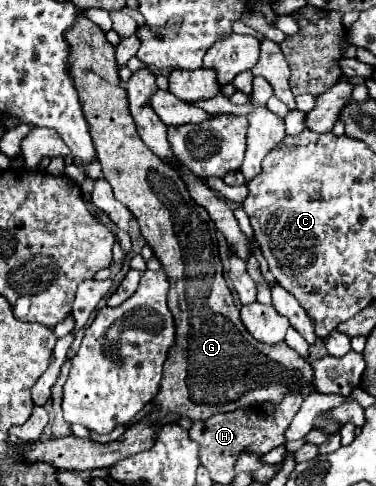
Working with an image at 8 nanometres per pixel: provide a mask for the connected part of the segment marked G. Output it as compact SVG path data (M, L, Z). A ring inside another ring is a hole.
M79 16L75 28L67 34L67 42L73 46L73 80L81 96L83 114L91 126L103 176L111 184L115 198L133 212L143 238L161 262L169 280L169 310L175 320L175 344L165 360L159 392L151 400L151 414L131 424L119 440L109 444L65 436L49 442L35 442L31 448L23 450L27 462L51 460L59 470L93 470L111 468L123 458L149 450L155 444L157 432L163 428L157 420L169 414L179 414L181 418L197 422L261 402L279 404L289 392L303 392L307 386L313 390L313 366L285 342L263 344L243 326L231 290L223 278L217 252L217 228L209 214L191 200L179 174L139 138L129 114L127 92L117 74L115 46L107 42L105 32Z

